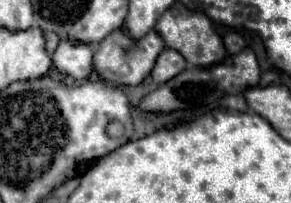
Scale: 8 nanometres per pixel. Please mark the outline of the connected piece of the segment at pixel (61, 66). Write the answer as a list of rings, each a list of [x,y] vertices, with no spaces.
[[[60,41],[58,49],[52,55],[52,65],[76,81],[84,81],[92,73],[92,47],[72,45],[70,41]]]

